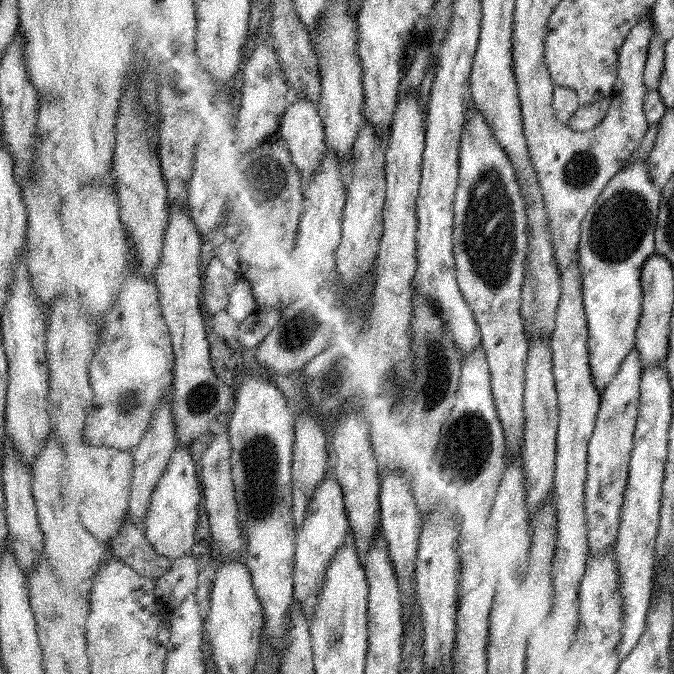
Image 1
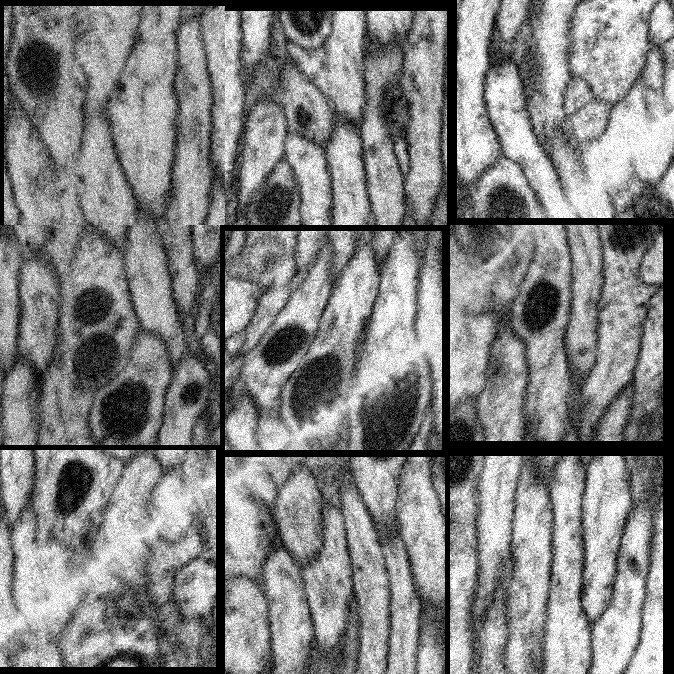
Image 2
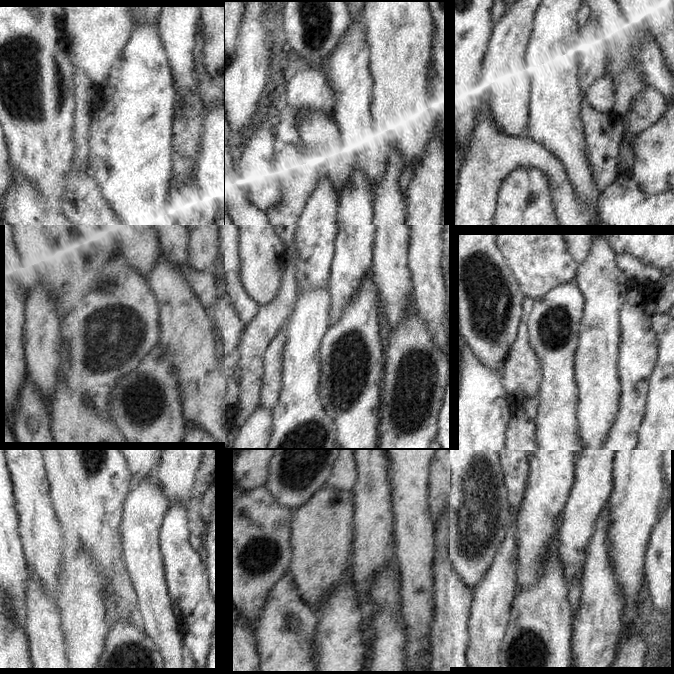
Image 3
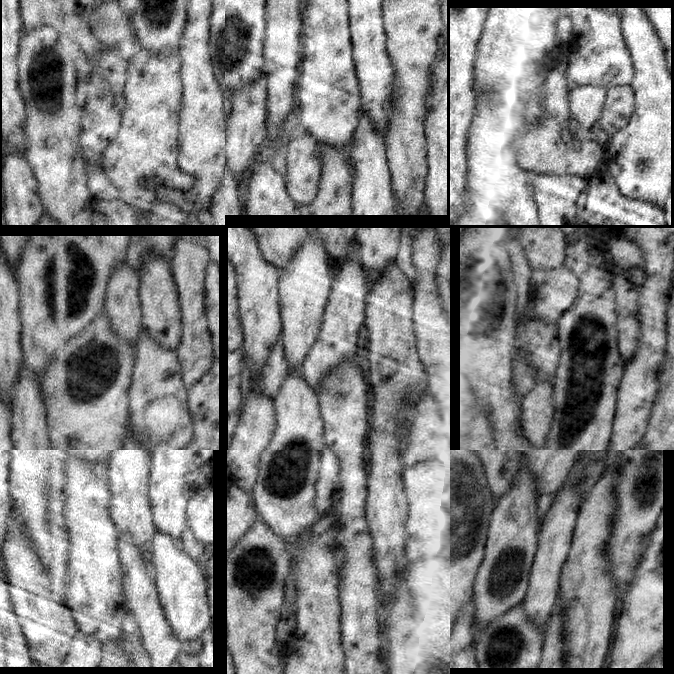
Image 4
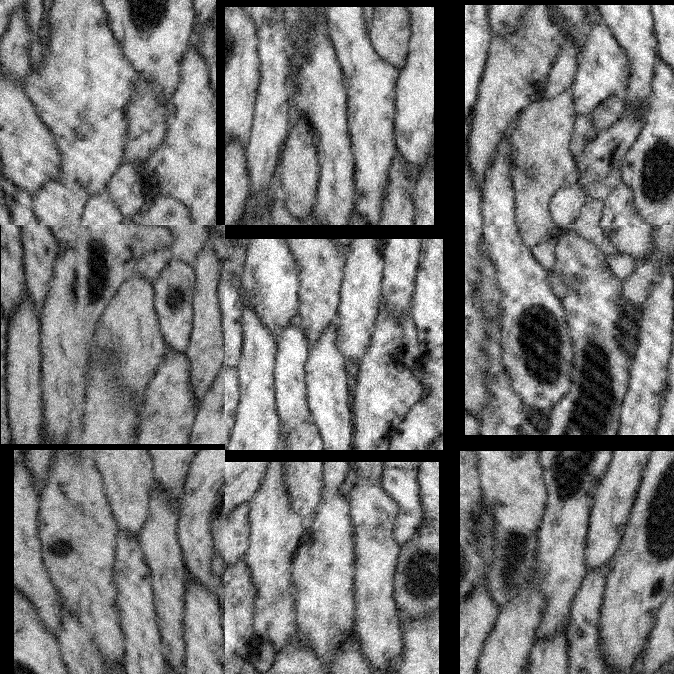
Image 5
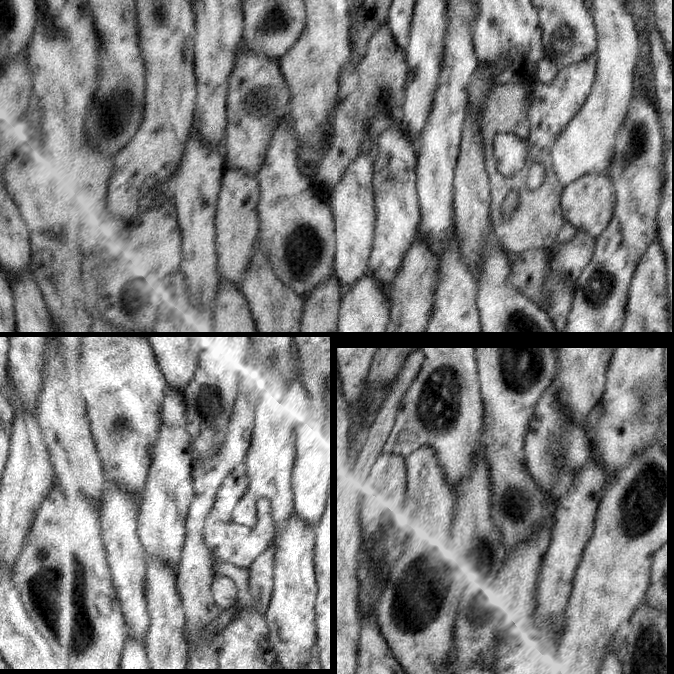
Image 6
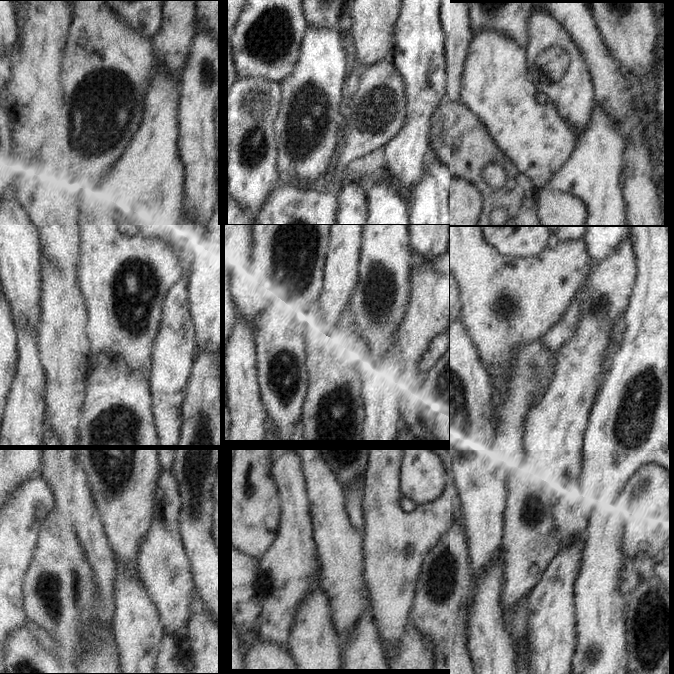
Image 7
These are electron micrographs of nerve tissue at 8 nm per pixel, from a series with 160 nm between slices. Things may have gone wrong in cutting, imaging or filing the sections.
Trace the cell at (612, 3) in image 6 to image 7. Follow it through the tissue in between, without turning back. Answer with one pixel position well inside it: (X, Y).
(593, 173)

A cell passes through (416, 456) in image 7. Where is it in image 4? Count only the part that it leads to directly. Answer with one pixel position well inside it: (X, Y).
(428, 483)

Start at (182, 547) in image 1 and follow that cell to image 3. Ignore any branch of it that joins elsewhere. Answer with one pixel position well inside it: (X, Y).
(199, 614)

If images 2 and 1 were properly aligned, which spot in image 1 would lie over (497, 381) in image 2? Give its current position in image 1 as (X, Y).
(502, 388)

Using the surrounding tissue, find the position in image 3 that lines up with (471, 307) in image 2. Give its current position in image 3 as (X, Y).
(491, 334)

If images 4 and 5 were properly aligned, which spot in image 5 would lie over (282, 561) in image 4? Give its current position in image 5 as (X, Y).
(261, 572)

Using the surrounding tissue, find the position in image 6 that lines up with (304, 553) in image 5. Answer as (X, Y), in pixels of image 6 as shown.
(317, 545)

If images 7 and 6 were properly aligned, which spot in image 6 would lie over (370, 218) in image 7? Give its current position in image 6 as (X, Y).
(377, 221)

